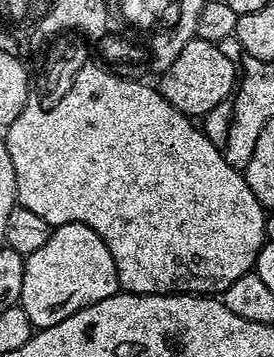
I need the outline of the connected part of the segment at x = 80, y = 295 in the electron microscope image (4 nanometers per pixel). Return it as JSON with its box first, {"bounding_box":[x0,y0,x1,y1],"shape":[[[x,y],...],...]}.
{"bounding_box":[20,222,119,328],"shape":[[[79,222],[55,226],[48,244],[25,255],[24,288],[20,305],[36,328],[60,324],[80,308],[88,308],[108,296],[119,293],[118,273],[112,252],[92,228]]]}

